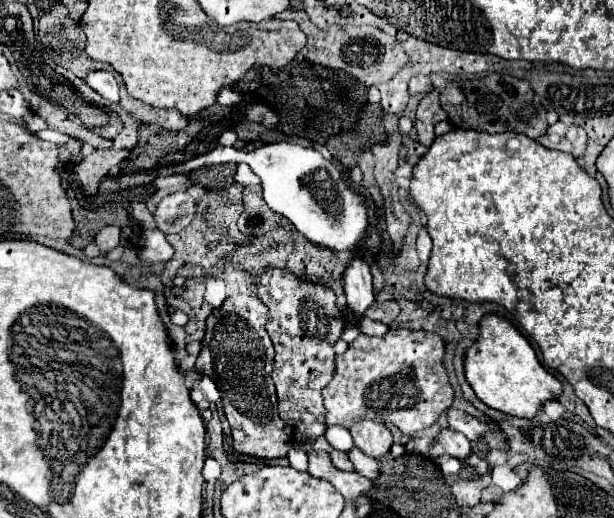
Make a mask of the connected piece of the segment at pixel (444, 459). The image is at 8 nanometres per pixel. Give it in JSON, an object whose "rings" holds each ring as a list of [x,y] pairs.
{"rings":[[[442,455],[436,463],[438,463],[440,471],[446,473],[446,475],[454,475],[454,473],[458,473],[462,469],[462,461],[456,459],[456,457],[450,457],[450,455]]]}

